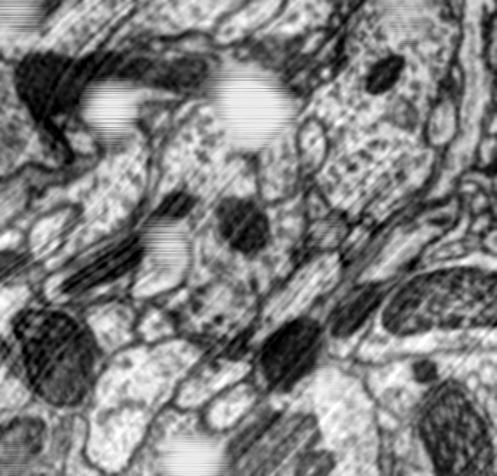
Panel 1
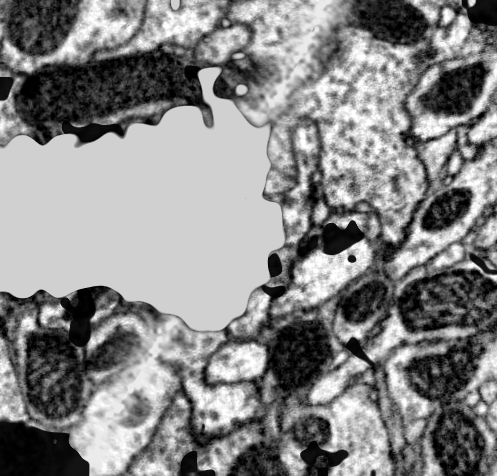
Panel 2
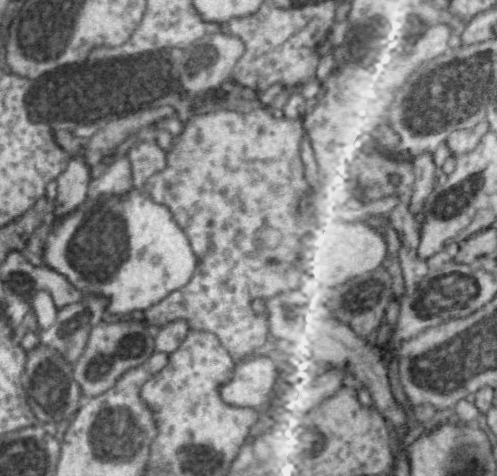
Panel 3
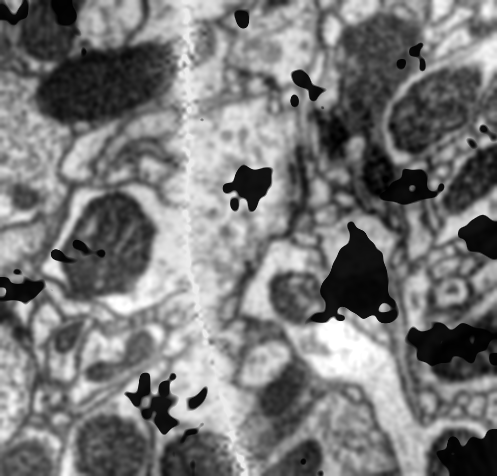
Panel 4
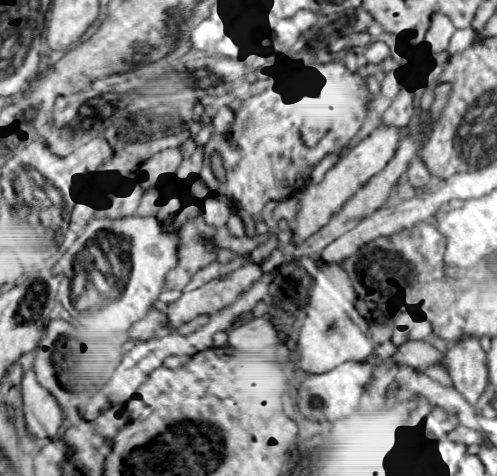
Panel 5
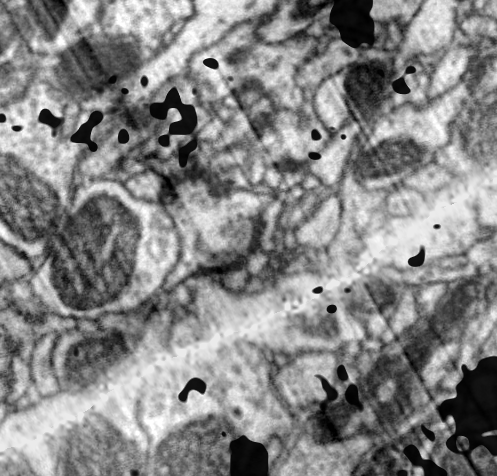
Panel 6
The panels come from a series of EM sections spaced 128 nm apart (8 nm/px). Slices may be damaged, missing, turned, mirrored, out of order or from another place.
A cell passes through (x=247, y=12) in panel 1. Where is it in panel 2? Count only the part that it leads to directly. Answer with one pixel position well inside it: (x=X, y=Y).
(x=217, y=49)

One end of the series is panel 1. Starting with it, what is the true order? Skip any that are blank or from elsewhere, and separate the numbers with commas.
1, 2, 3, 4, 6, 5

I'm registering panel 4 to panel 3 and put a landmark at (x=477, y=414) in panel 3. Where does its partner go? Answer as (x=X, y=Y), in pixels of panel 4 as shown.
(x=474, y=415)

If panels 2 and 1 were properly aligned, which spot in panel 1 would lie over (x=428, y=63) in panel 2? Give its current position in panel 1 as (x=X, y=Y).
(x=426, y=68)

